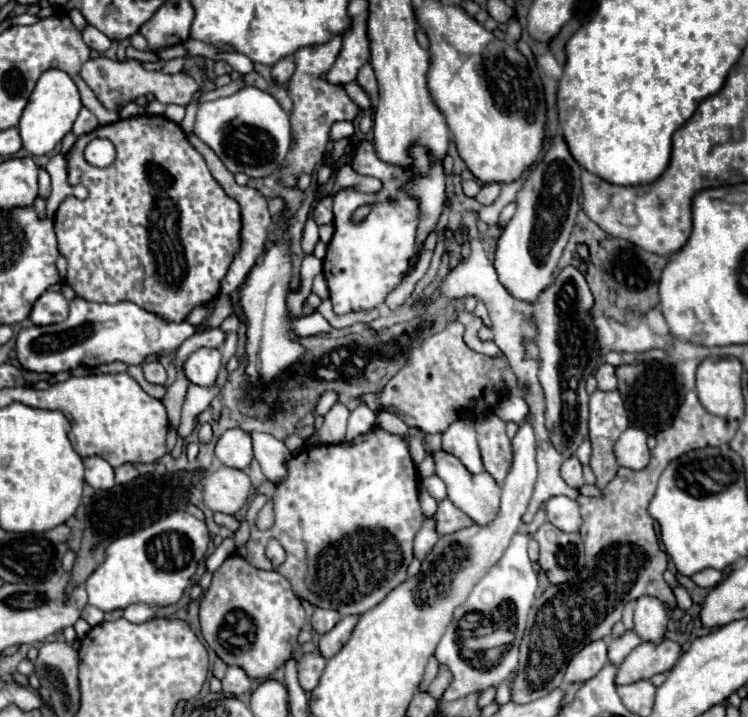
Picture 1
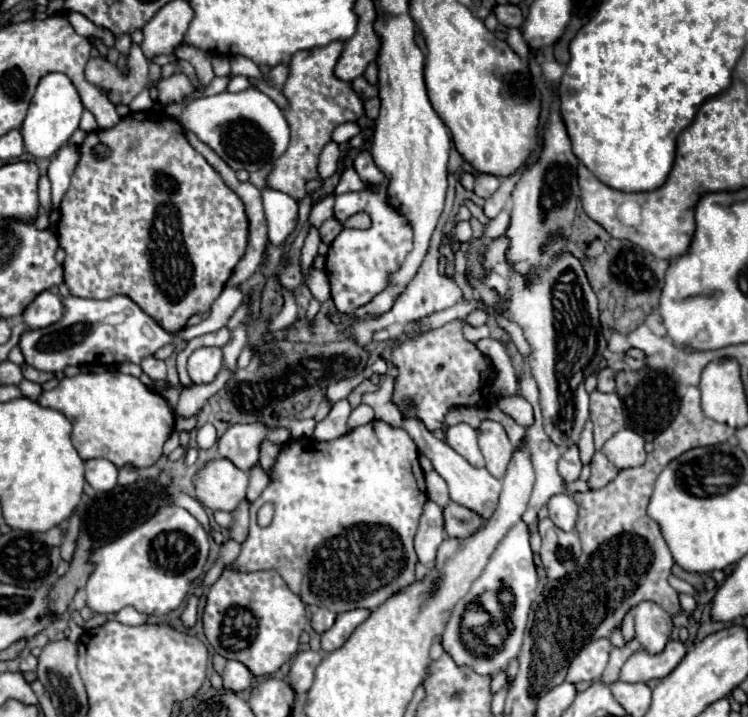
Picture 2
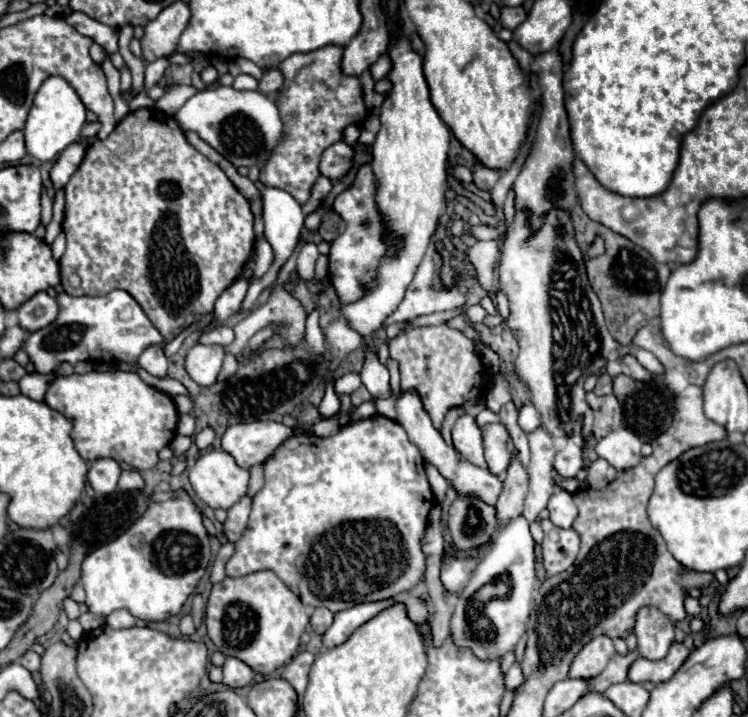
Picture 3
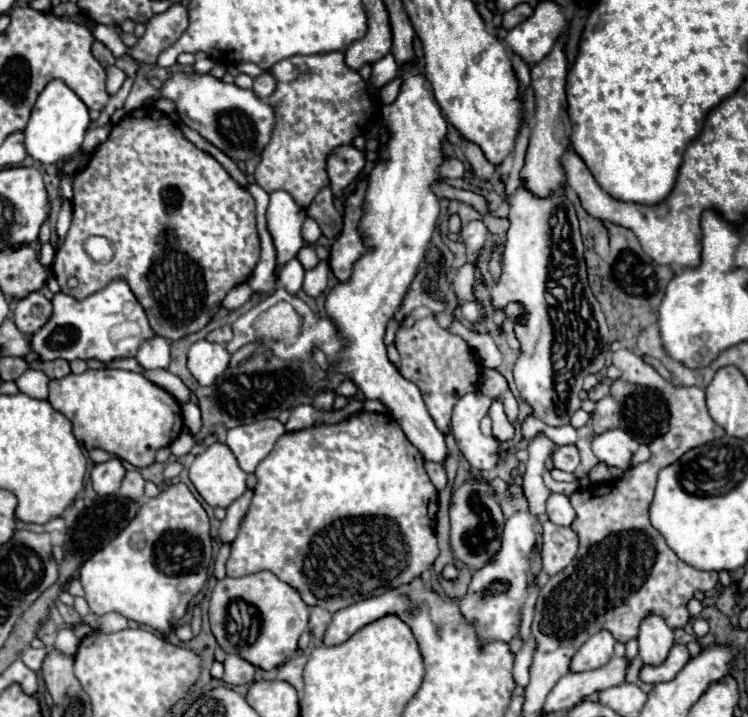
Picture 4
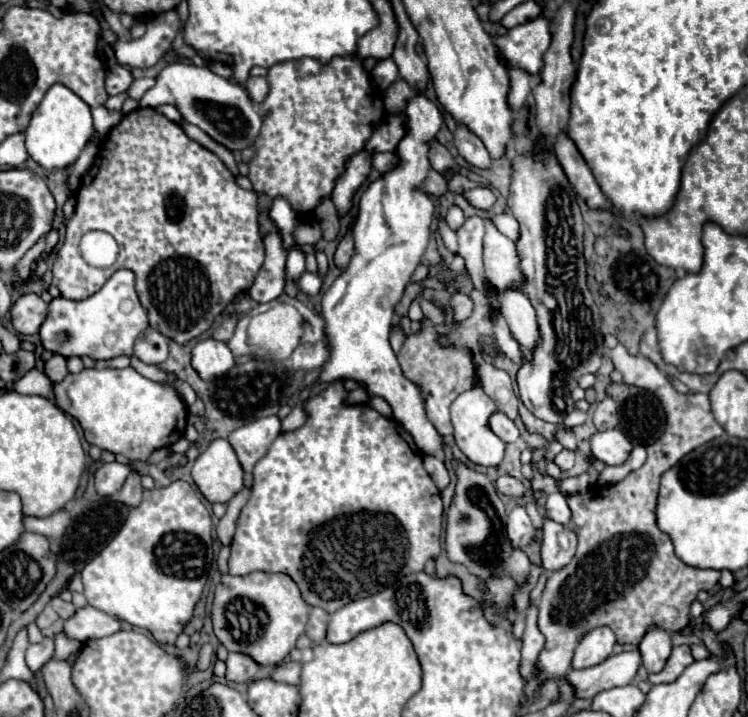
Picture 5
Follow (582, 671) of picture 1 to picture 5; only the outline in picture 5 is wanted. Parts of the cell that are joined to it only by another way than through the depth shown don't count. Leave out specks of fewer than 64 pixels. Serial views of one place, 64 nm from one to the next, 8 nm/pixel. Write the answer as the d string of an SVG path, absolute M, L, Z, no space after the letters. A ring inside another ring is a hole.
M608 626L594 628L580 640L572 658L572 668L580 670L604 662L612 654L614 644L616 644L616 636Z

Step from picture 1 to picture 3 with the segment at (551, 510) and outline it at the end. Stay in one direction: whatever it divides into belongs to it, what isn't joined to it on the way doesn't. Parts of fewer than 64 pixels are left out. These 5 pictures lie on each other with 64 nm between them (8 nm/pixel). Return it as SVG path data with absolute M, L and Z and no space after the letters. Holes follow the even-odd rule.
M560 490L554 492L548 500L548 510L550 510L550 520L560 526L560 528L570 528L574 518L578 516L578 510L572 502L572 494Z

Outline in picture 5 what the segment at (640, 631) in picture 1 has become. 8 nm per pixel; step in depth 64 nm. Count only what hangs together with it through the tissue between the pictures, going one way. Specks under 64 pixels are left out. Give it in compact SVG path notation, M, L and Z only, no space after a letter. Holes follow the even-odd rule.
M650 628L638 648L640 648L640 654L642 654L644 668L650 674L660 672L664 668L668 656L670 656L670 652L672 652L670 634L662 628Z

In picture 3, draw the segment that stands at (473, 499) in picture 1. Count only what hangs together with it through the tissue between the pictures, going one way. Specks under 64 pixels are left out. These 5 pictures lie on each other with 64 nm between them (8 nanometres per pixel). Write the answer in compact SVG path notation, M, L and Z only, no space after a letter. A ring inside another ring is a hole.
M412 388L412 390L398 392L398 394L394 396L394 400L396 400L398 424L406 430L408 438L412 440L412 444L416 444L416 446L420 448L420 454L424 456L424 460L430 462L430 464L434 464L434 466L440 470L440 474L458 490L458 494L462 494L462 496L478 496L480 500L484 500L484 502L488 502L488 504L496 504L496 500L498 500L498 496L500 496L500 492L502 492L502 480L500 480L498 476L490 474L488 470L478 468L478 466L470 464L468 460L460 458L460 456L456 454L456 450L450 448L450 446L444 442L440 430L436 430L436 428L432 426L432 420L430 420L430 416L428 416L428 412L424 410L424 404L422 404L420 394Z

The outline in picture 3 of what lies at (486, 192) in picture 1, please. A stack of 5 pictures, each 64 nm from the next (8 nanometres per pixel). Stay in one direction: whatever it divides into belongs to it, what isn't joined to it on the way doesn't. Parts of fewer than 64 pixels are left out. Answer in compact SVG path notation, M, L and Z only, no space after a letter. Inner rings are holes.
M474 160L472 176L474 176L474 184L476 184L478 188L482 188L482 190L490 190L490 188L494 188L494 184L498 182L498 170L486 168L486 166L480 164L478 160Z

